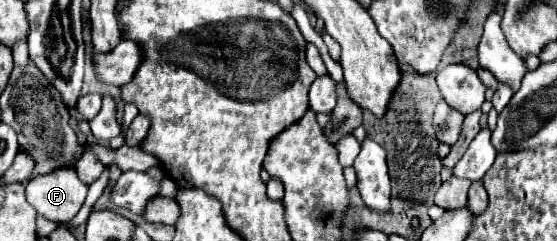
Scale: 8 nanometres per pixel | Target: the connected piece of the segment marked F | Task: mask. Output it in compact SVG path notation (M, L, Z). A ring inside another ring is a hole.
M63 168L31 180L25 196L39 216L53 222L67 222L79 212L87 196L87 186L77 178L73 168Z

